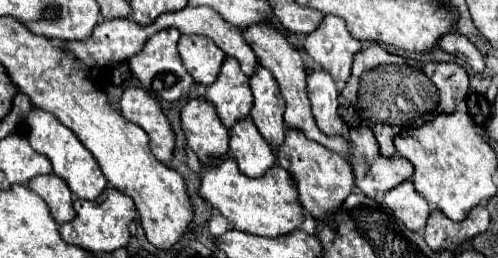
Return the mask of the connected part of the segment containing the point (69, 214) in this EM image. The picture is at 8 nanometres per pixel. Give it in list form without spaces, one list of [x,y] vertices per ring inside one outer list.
[[[49,173],[49,175],[41,175],[41,177],[31,179],[27,187],[31,191],[35,191],[39,197],[43,197],[43,201],[51,207],[51,215],[55,217],[55,221],[59,225],[75,219],[77,213],[71,203],[71,191],[63,179]]]

